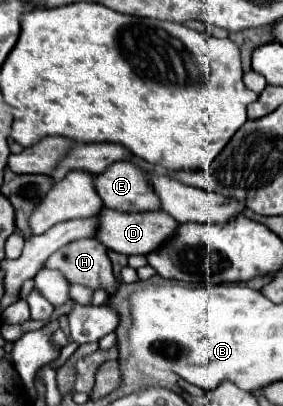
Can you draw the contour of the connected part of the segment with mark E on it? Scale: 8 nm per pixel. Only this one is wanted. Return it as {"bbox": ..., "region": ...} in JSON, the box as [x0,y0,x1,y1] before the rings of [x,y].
{"bbox":[94,161,160,213],"region":[[[128,161],[106,167],[94,177],[94,187],[102,203],[110,209],[128,213],[160,209],[160,201],[156,201],[156,193],[148,185],[146,171]]]}

